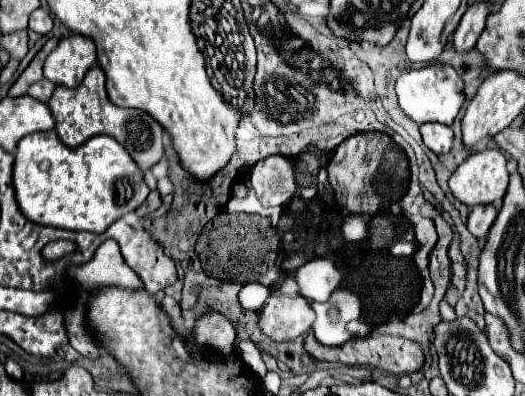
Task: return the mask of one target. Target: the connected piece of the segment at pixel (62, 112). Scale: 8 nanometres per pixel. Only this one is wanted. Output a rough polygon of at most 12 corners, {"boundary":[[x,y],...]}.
{"boundary":[[105,72],[49,100],[67,148],[113,136],[141,170],[163,156],[161,124],[111,104]]}

